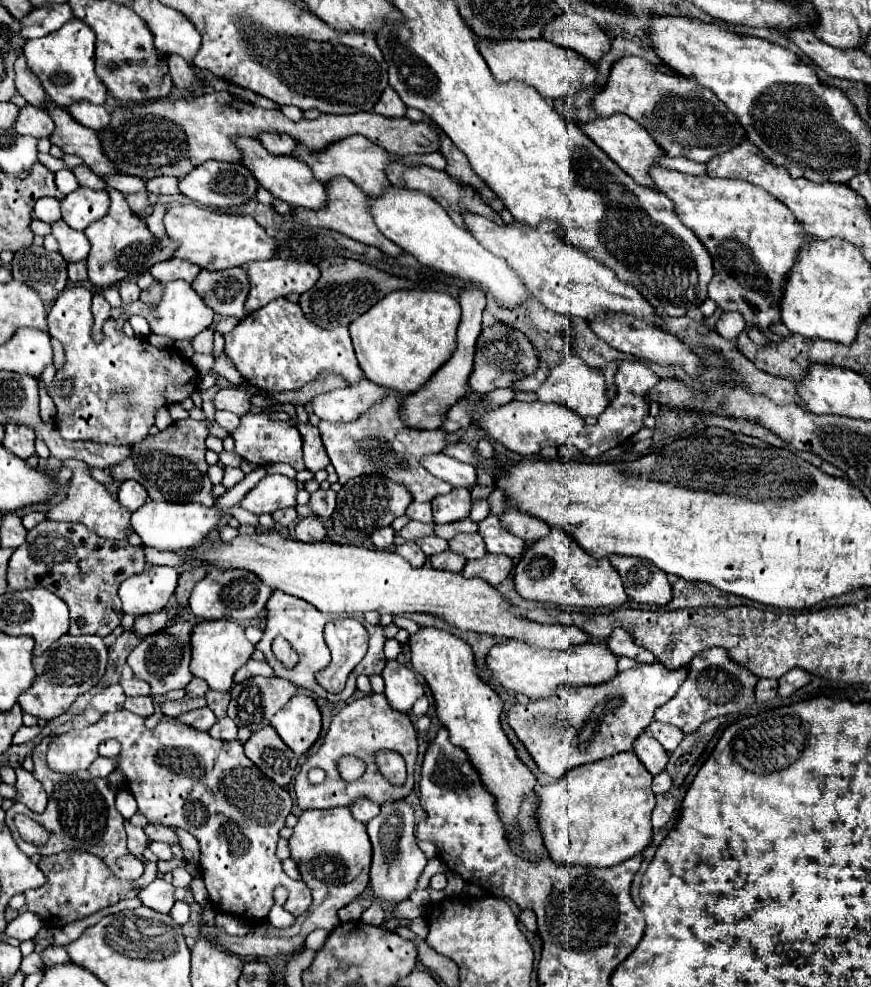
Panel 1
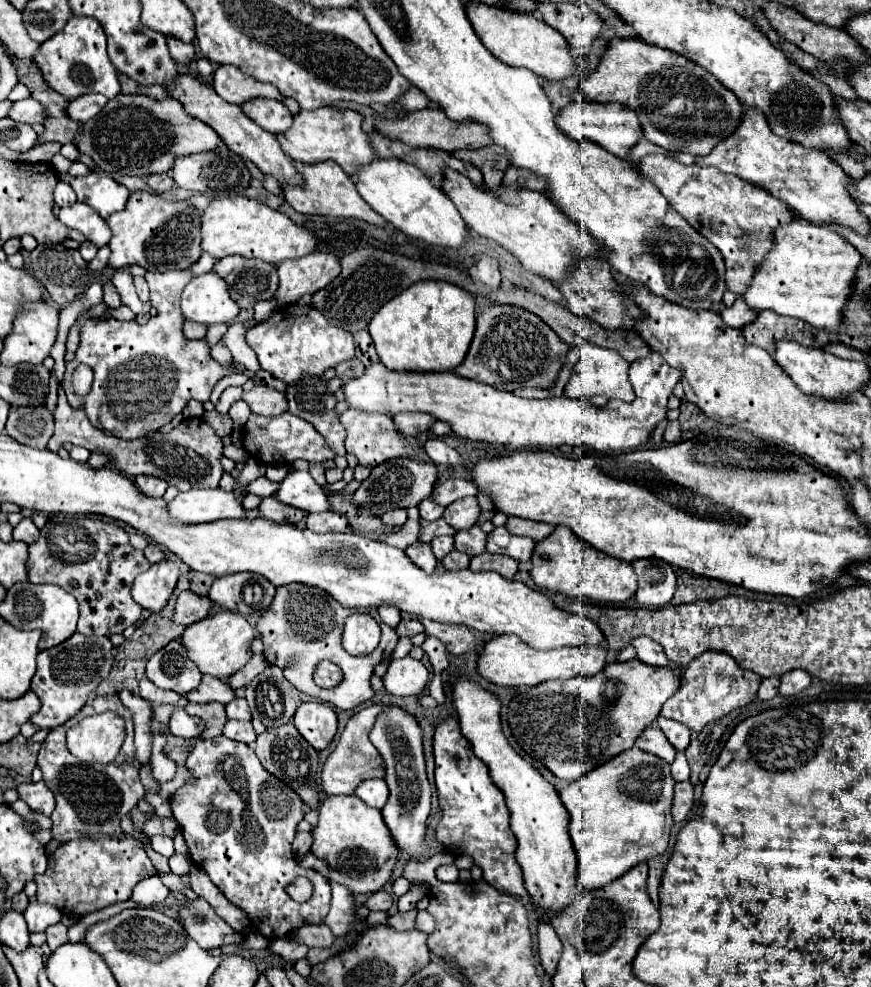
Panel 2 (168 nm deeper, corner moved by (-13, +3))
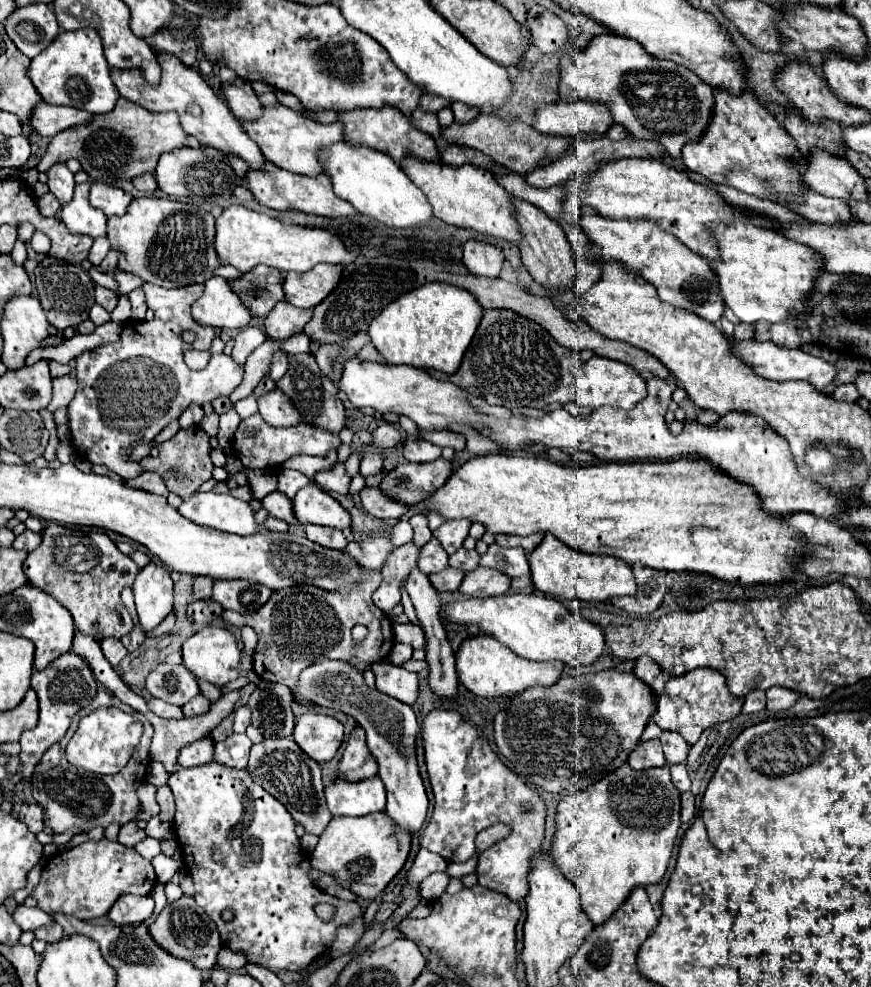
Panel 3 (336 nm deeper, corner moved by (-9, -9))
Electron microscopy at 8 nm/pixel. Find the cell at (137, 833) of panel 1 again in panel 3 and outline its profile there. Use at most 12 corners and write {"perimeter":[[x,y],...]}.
{"perimeter":[[108,839],[52,857],[34,887],[46,913],[104,917],[152,893],[152,863]]}

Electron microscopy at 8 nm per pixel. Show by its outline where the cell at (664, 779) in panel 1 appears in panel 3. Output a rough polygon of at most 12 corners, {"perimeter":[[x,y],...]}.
{"perimeter":[[684,763],[670,765],[672,783],[678,791],[690,791]]}

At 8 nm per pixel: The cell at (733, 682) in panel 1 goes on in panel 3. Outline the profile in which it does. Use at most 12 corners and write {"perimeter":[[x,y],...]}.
{"perimeter":[[724,673],[670,677],[652,721],[690,745],[742,713]]}

